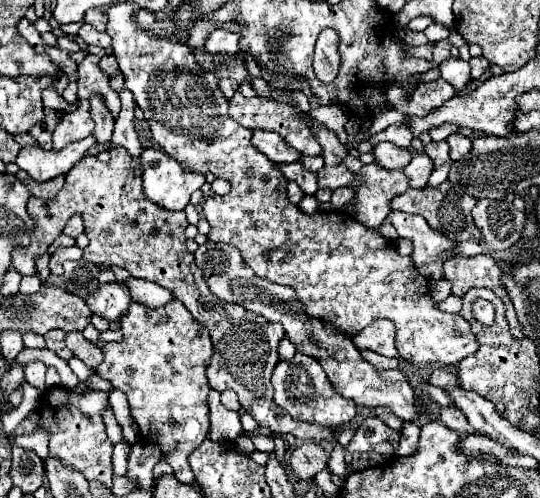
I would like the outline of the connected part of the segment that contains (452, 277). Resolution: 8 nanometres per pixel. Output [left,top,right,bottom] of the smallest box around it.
[445,255,523,337]

